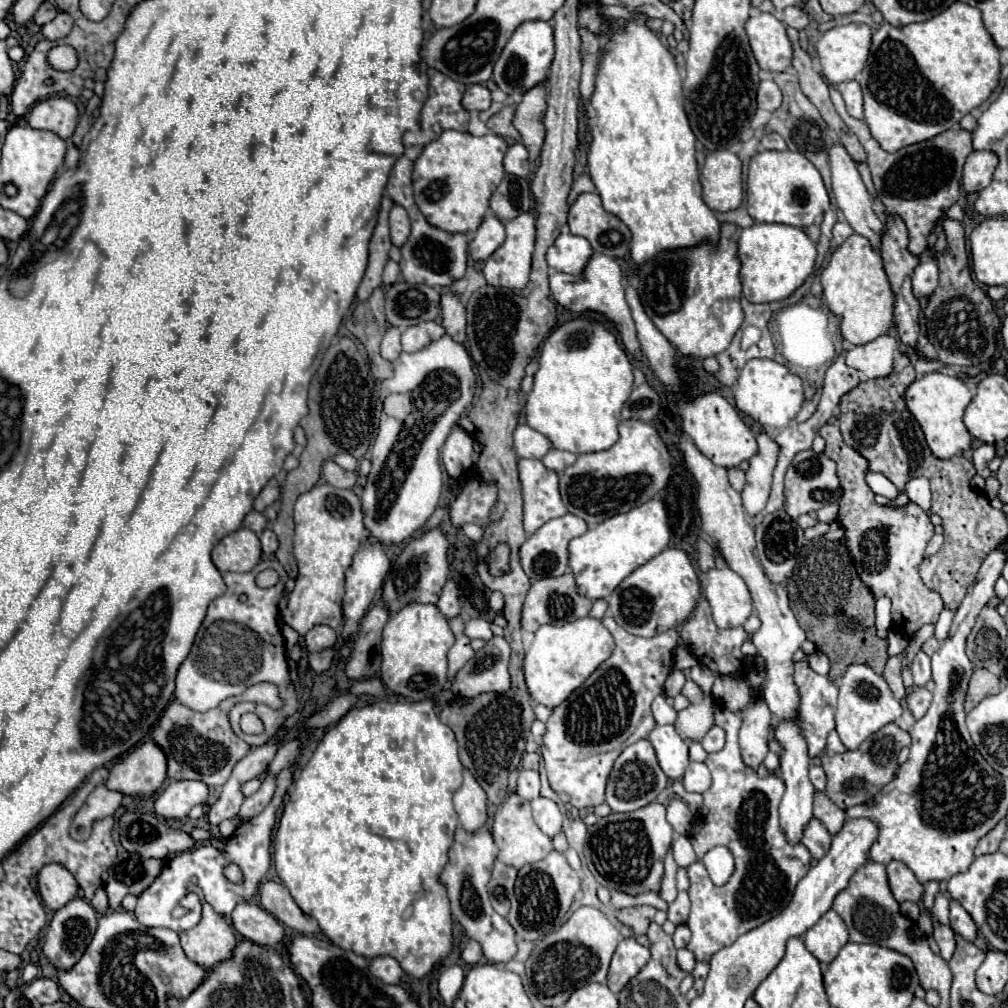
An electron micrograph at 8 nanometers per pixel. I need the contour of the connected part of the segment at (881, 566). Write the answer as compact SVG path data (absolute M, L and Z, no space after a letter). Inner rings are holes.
M826 423L820 429L820 435L826 439L824 453L836 463L838 477L844 487L838 511L838 523L844 529L844 537L840 539L840 543L848 549L856 573L860 575L862 583L872 591L872 595L890 597L892 629L910 639L918 633L922 625L934 625L944 609L942 597L928 589L918 575L918 565L924 559L926 543L934 535L934 525L930 523L926 511L922 511L914 503L908 503L906 507L888 507L874 501L874 493L864 481L868 463L864 463L864 457L852 451L852 447L842 441L836 423Z

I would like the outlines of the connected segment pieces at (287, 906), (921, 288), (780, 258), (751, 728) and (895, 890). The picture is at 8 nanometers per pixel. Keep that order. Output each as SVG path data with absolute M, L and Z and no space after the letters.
M266 881L260 885L260 905L272 913L280 923L288 925L298 933L320 933L318 923L302 913L302 909L292 899L290 891L276 881Z
M928 249L924 255L920 255L920 265L912 275L912 291L914 291L914 297L920 299L920 297L930 297L936 287L938 287L936 257Z
M754 223L742 229L738 237L742 295L750 303L770 303L786 299L812 273L816 256L814 243L798 227L778 223Z
M754 699L748 711L742 711L740 727L740 751L742 761L750 769L758 769L768 753L768 731L772 723L772 713L764 699Z
M890 861L886 865L888 871L888 883L894 899L898 903L902 901L914 901L918 903L924 893L924 885L914 877L914 873L900 861Z

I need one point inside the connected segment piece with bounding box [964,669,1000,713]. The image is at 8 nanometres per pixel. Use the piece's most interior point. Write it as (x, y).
(983, 684)

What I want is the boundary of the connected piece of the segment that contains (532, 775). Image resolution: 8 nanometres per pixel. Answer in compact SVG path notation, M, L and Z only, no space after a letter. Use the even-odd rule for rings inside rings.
M522 769L518 777L518 789L516 793L528 801L532 801L536 795L540 795L540 775L538 771Z

